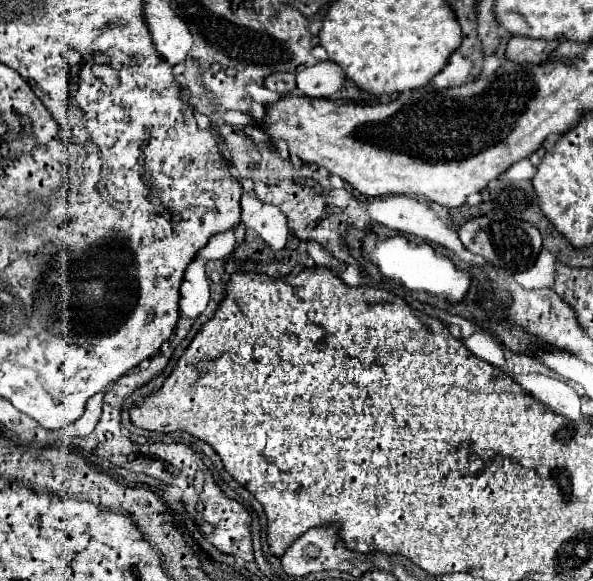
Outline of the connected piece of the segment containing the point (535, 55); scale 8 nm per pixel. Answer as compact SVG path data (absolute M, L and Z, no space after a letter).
M512 36L508 42L508 58L514 62L544 62L552 56L552 52L558 48L562 40L536 40L536 38L526 38L526 36Z

